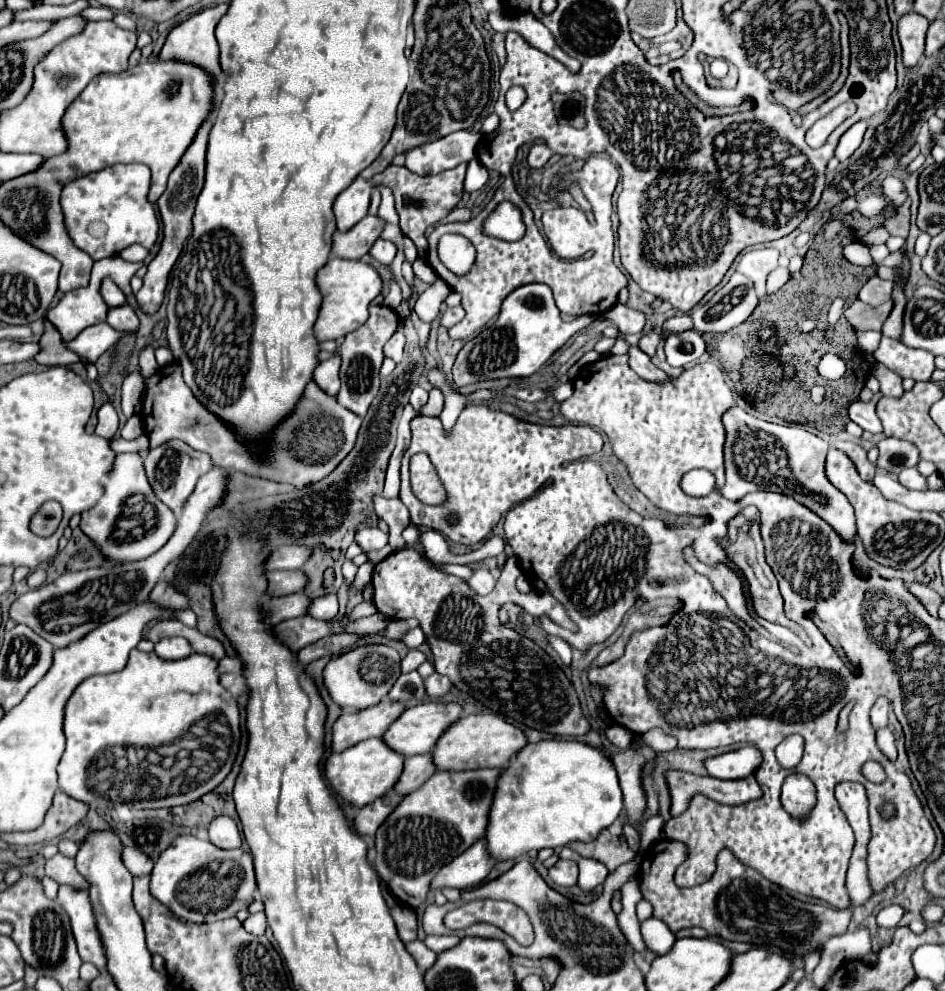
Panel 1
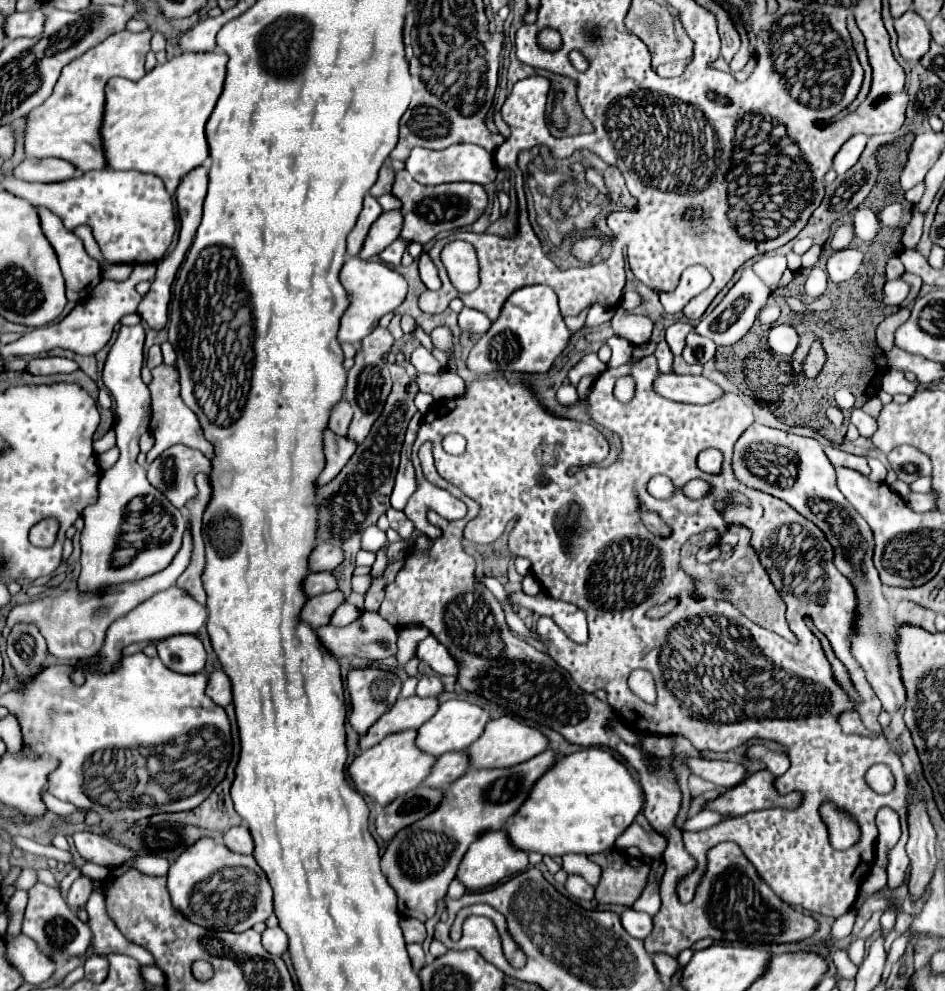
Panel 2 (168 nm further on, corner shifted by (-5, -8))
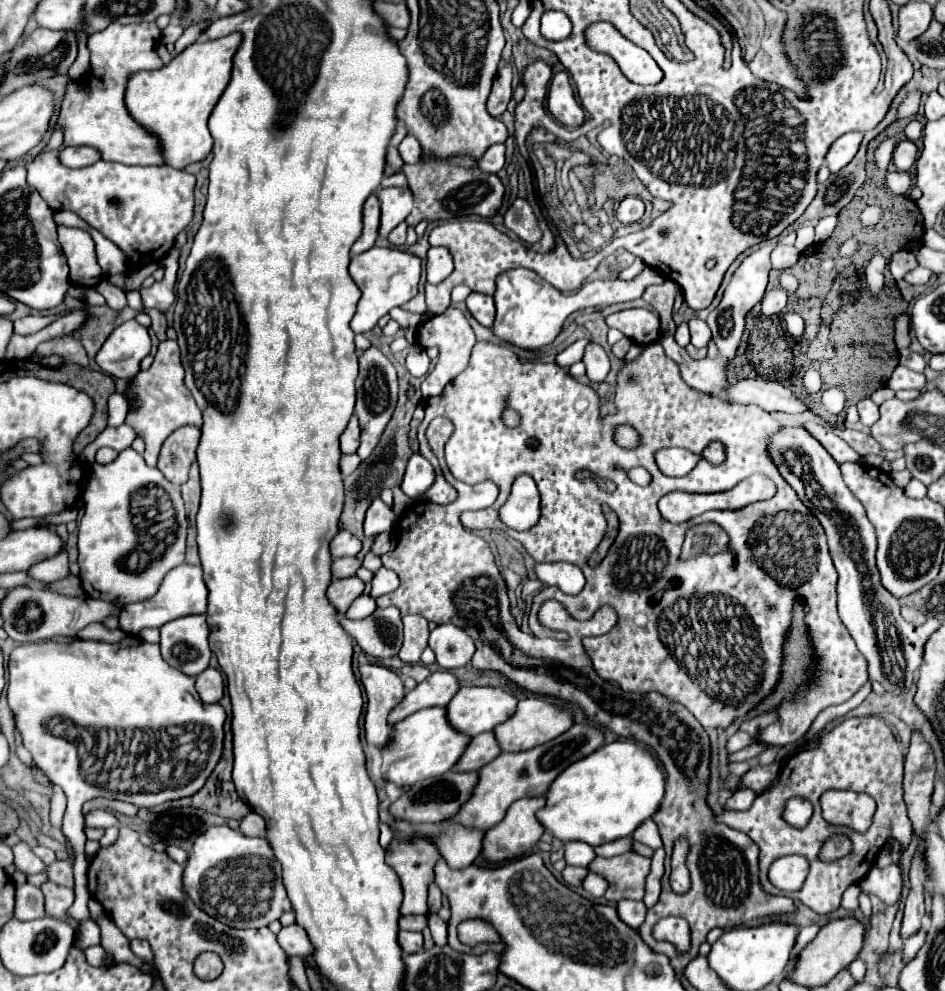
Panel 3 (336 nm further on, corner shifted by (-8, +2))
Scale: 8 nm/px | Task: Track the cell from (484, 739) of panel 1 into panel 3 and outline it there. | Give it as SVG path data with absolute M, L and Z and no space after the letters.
M535 697L535 699L519 701L517 711L507 721L499 723L493 729L493 733L495 733L499 749L503 753L509 753L509 751L527 751L527 749L533 749L537 745L543 745L543 743L559 737L561 733L565 733L571 725L573 725L573 719L567 711L557 709L553 703L549 703L541 697Z

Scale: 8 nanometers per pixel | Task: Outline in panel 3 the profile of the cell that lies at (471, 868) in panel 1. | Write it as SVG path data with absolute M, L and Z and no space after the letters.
M531 797L531 799L519 799L515 801L505 819L501 823L497 823L495 827L487 829L483 835L483 849L481 849L481 857L489 863L505 863L511 861L515 857L523 857L527 855L535 843L539 841L539 837L543 835L543 827L539 825L539 821L535 819L535 811L539 811L543 807L543 797Z

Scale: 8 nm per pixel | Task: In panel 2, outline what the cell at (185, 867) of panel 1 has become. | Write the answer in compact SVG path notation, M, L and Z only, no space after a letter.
M204 837L190 845L168 871L168 891L172 905L192 923L206 929L242 933L274 913L272 887L252 855L228 851L224 843Z

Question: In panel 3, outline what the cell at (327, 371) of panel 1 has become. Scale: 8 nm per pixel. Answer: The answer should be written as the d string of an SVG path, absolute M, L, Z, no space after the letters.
M353 415L349 419L347 429L341 435L341 451L343 453L355 453L357 447L359 447L359 423L357 423L357 417Z

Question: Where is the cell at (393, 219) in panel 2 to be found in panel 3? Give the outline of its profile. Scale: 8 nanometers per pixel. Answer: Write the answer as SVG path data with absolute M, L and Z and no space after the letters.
M407 187L397 189L381 189L379 193L381 201L381 225L379 225L379 235L387 237L399 223L407 219L407 215L413 209L413 195Z

